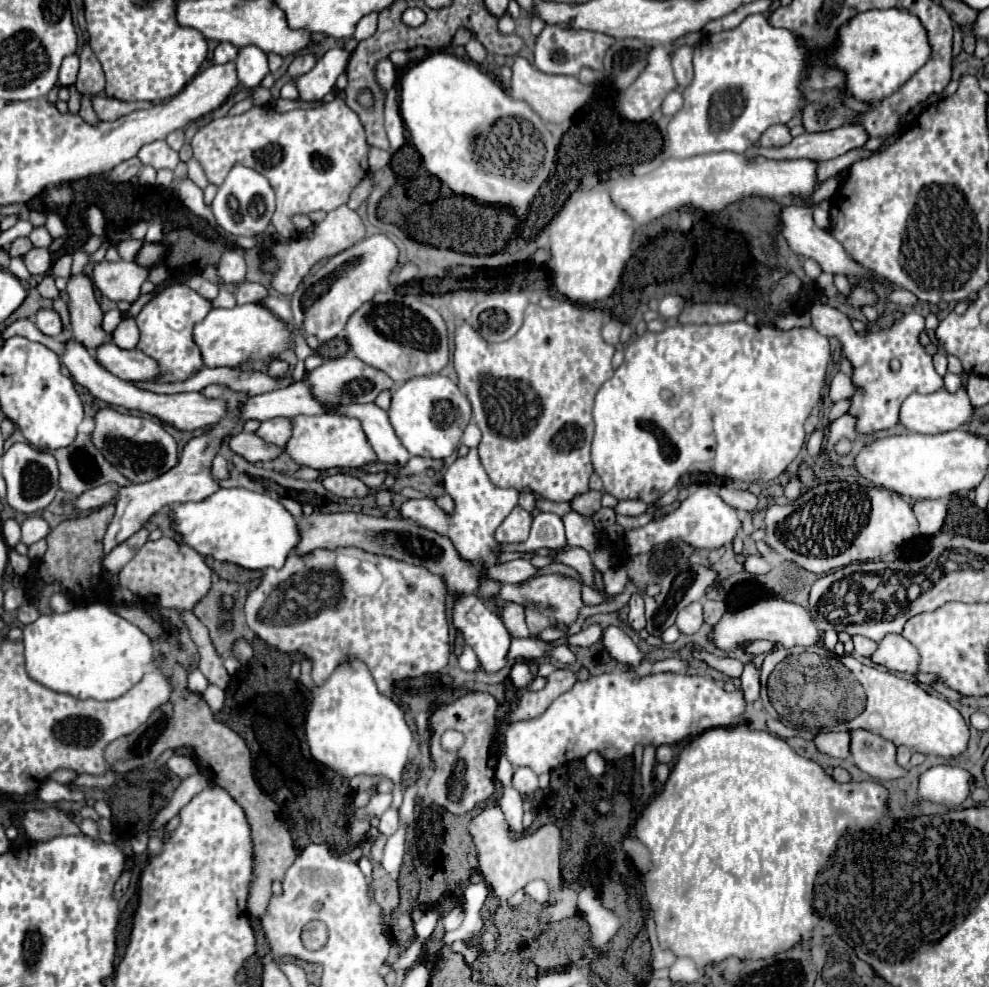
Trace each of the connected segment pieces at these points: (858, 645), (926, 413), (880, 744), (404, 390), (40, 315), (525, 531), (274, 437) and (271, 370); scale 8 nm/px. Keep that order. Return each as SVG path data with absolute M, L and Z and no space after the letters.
M853 635L853 645L855 645L855 653L857 655L863 655L863 657L869 657L873 651L875 651L875 641L867 639L867 637L861 637L861 635Z
M961 385L955 393L941 389L929 395L913 393L901 405L901 425L905 425L913 433L945 433L953 429L961 429L963 425L973 421L973 405L967 395L965 385Z
M851 731L851 761L873 779L897 779L907 773L895 765L895 745L871 731Z
M427 375L413 377L393 389L391 407L387 413L397 437L411 455L425 459L447 459L459 447L463 429L467 427L471 417L471 405L449 377Z
M39 309L35 313L35 325L45 333L45 335L51 335L51 337L59 337L61 331L63 331L63 323L61 323L61 317L55 309Z
M518 505L495 531L495 539L499 543L523 543L529 537L531 521L531 514Z
M275 417L275 419L267 419L259 425L259 429L255 431L263 441L273 443L277 447L283 447L287 443L287 437L291 435L291 423L285 417Z
M273 359L269 365L267 365L267 373L275 379L281 379L285 373L289 371L289 363L283 361L283 359Z

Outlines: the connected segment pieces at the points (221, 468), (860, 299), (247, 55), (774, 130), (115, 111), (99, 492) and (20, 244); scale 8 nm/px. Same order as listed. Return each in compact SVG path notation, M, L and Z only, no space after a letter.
M215 455L213 463L211 463L211 473L215 479L227 479L229 477L229 463L223 455Z
M855 287L851 297L849 297L849 303L855 305L855 307L861 307L861 305L873 305L875 303L875 295L871 291L865 291L861 287Z
M255 45L239 49L235 65L237 65L239 83L243 87L247 87L247 89L259 87L261 81L263 81L263 77L269 73L267 55L259 47L255 47Z
M773 125L771 129L767 129L767 133L763 133L759 145L761 147L785 147L791 143L791 133L787 125Z
M95 95L91 97L91 103L93 103L93 109L97 113L99 119L103 121L111 121L115 117L121 117L121 115L127 115L135 109L141 109L141 107L151 107L151 103L125 103L125 101L119 101L119 99L111 99L111 97L105 97L105 95Z
M101 485L101 487L95 487L95 489L89 489L85 493L81 493L73 507L77 511L91 511L91 509L99 509L103 505L107 505L109 501L115 499L115 493L117 493L119 485Z
M17 238L8 249L10 257L20 257L32 248L32 244L27 238Z

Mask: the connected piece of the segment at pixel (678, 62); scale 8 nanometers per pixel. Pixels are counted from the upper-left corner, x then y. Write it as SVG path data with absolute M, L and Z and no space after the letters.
M679 47L673 55L673 73L675 73L675 79L677 79L677 87L679 89L685 89L689 87L691 83L691 77L693 77L693 63L691 63L691 57L693 57L693 51L691 47Z

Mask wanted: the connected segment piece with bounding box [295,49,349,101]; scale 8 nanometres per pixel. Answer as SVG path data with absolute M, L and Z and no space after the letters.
M345 49L327 51L309 73L297 77L295 85L299 89L299 97L303 101L321 101L329 91L333 91L337 77L347 67L347 61L349 53Z

